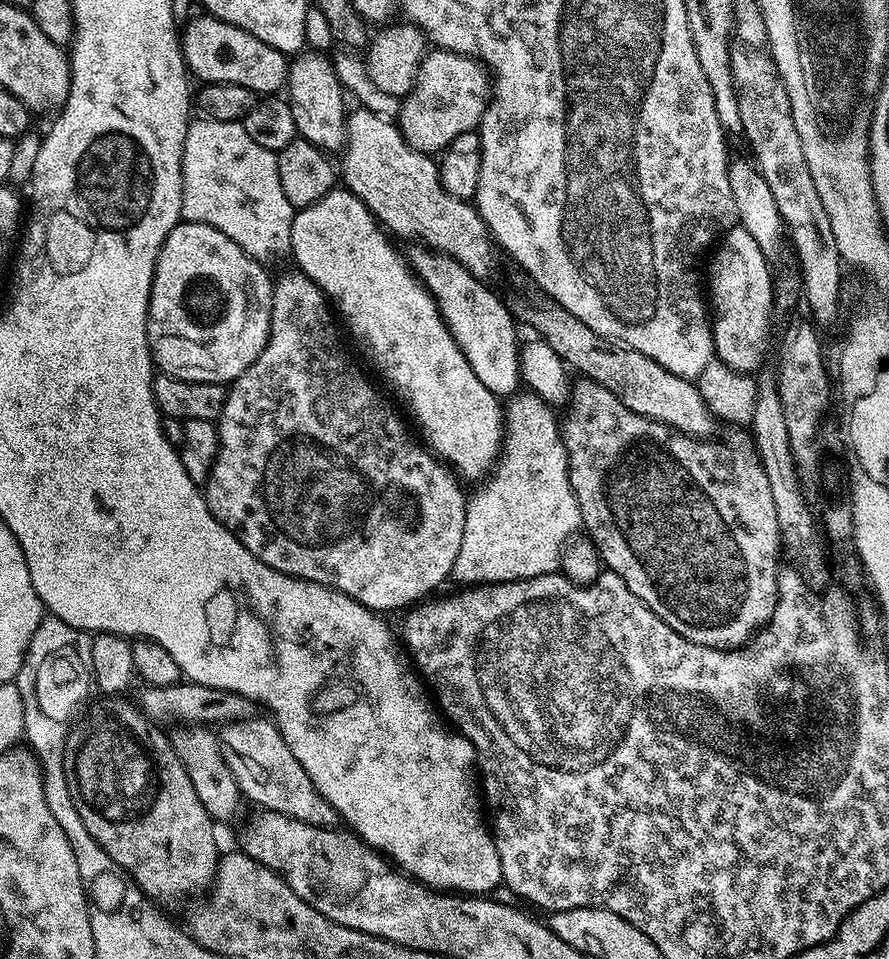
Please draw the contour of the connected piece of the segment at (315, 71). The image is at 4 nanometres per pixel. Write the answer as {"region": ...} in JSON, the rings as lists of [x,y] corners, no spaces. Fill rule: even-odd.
{"region":[[[305,50],[295,57],[288,65],[288,82],[286,99],[292,107],[296,135],[301,140],[318,146],[325,154],[339,153],[348,142],[348,122],[346,119],[346,93],[338,82],[336,71],[331,59],[319,51]]]}

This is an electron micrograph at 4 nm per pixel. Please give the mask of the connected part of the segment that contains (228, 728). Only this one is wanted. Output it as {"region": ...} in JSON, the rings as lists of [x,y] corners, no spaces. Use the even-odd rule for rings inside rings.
{"region":[[[268,718],[265,720],[256,719],[235,720],[232,724],[223,725],[218,732],[222,758],[226,762],[226,766],[230,766],[230,774],[234,774],[241,793],[247,799],[249,796],[254,803],[260,804],[256,806],[261,809],[289,816],[298,822],[306,822],[310,826],[333,827],[338,820],[334,806],[330,806],[330,802],[326,802],[326,798],[322,798],[322,794],[318,794],[314,782],[310,782],[310,774],[306,774],[306,770],[302,770],[298,758],[294,758],[294,754],[290,754],[290,746],[286,746],[286,742],[277,730],[275,723]]]}

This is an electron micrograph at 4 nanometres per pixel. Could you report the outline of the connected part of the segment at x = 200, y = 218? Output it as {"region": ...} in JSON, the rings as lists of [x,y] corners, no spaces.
{"region":[[[207,118],[193,119],[188,126],[186,134],[186,142],[184,143],[184,153],[182,154],[182,210],[181,217],[189,224],[205,224],[206,226],[214,226],[214,230],[222,230],[222,234],[226,234],[226,238],[230,238],[234,242],[238,242],[238,246],[242,246],[242,250],[246,255],[254,257],[261,262],[269,262],[268,260],[276,260],[279,256],[287,257],[292,250],[292,223],[297,214],[297,209],[290,206],[290,201],[286,198],[286,194],[282,191],[282,181],[278,179],[278,158],[275,152],[271,152],[263,146],[258,146],[246,134],[243,123],[239,120],[234,122],[218,122]]]}

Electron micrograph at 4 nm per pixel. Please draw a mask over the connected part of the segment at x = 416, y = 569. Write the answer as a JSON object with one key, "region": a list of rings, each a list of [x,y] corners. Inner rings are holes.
{"region":[[[299,270],[291,271],[285,276],[277,275],[272,285],[272,321],[262,354],[258,354],[256,361],[238,379],[233,380],[228,388],[228,397],[216,424],[220,435],[220,449],[208,475],[208,481],[202,486],[204,500],[210,506],[210,514],[214,514],[214,518],[218,518],[218,522],[226,526],[226,530],[233,532],[242,542],[242,546],[246,546],[246,550],[254,554],[254,558],[266,562],[266,566],[282,574],[325,584],[327,588],[333,588],[354,598],[354,602],[372,609],[377,614],[389,614],[388,612],[394,611],[395,608],[407,609],[435,593],[432,591],[444,579],[447,581],[451,577],[454,558],[458,558],[458,546],[462,546],[462,530],[466,526],[466,492],[460,489],[462,484],[455,471],[433,455],[415,435],[412,437],[408,433],[408,428],[404,425],[405,417],[400,417],[384,401],[383,394],[364,377],[363,370],[352,361],[351,354],[344,349],[344,344],[340,341],[341,329],[334,319],[328,297],[309,276]],[[403,500],[413,504],[416,509],[412,513],[404,512],[401,516],[396,516],[400,512],[396,504],[402,503]]]}

